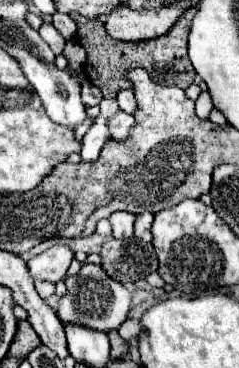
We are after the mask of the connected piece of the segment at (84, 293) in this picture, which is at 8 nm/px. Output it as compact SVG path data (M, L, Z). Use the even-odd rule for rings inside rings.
M85 263L77 275L65 277L65 287L67 293L61 297L57 307L57 315L65 325L87 325L89 329L107 333L111 329L119 329L129 315L131 291L119 281L113 281L109 275L105 275L105 269L101 269L101 265Z

